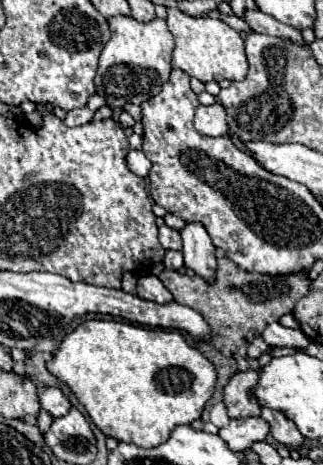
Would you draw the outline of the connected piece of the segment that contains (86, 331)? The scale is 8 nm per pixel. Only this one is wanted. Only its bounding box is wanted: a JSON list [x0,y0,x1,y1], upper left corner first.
[48,321,216,447]

